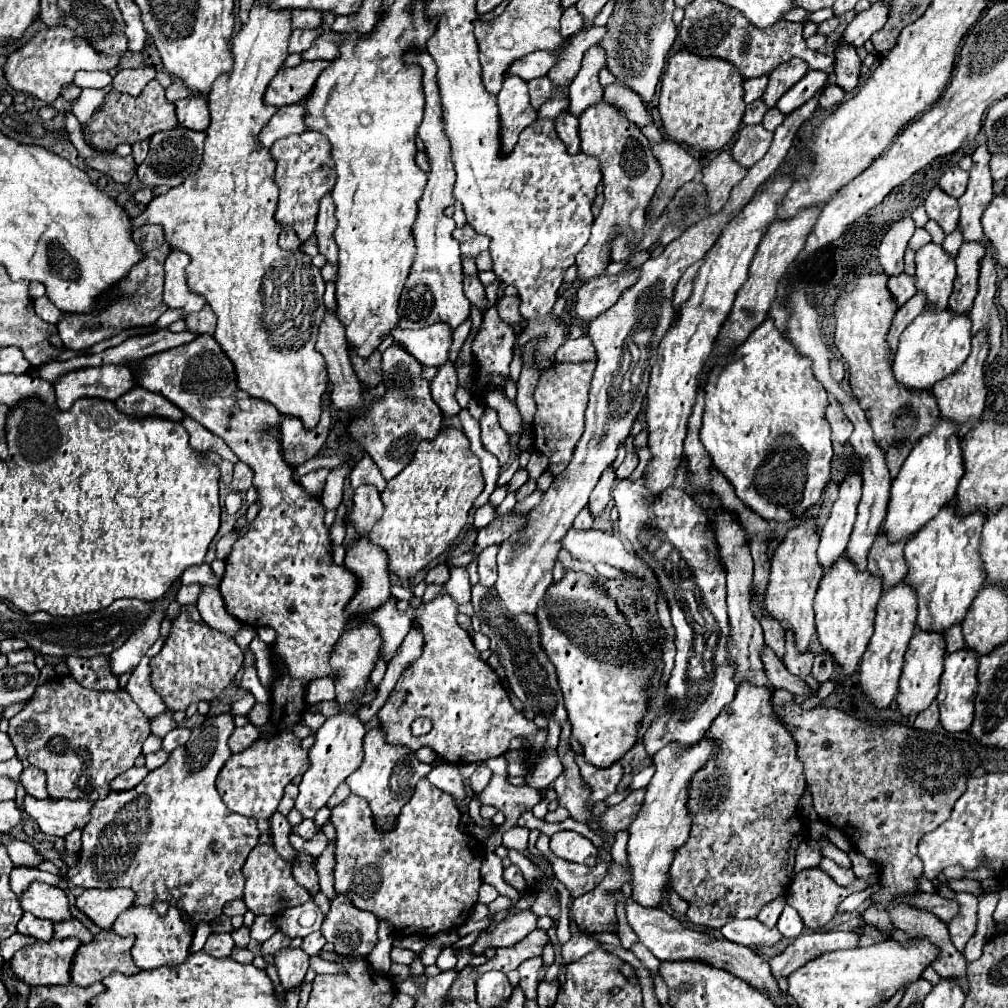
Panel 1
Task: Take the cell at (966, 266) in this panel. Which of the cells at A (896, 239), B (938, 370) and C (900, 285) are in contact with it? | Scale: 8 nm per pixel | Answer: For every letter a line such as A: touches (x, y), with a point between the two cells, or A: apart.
A: apart
B: touches (957, 312)
C: apart

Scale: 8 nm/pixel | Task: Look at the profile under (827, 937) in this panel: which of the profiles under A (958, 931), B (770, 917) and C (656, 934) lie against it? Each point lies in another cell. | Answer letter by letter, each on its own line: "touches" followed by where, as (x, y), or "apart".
A: apart
B: apart
C: touches (770, 971)

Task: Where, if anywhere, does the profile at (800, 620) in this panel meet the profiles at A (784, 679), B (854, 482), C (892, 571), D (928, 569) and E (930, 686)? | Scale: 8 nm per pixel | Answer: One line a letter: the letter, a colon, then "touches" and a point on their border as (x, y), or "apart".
A: apart
B: touches (816, 555)
C: apart
D: apart
E: apart

